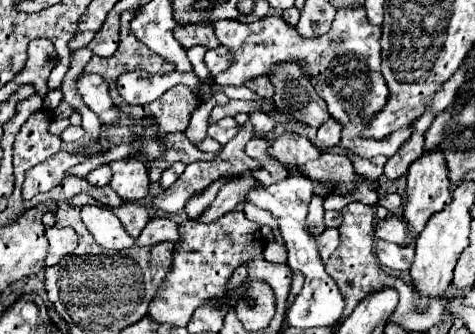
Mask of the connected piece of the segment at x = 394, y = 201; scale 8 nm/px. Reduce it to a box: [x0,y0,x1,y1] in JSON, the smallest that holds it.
[378,193,402,213]

